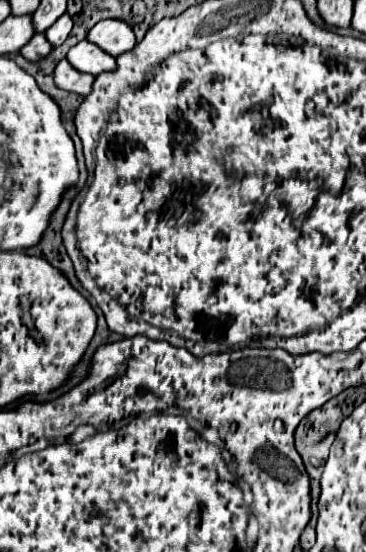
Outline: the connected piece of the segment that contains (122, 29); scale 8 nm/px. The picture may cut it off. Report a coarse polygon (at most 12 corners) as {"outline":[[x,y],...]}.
{"outline":[[104,19],[88,33],[114,57],[136,45],[132,27]]}

